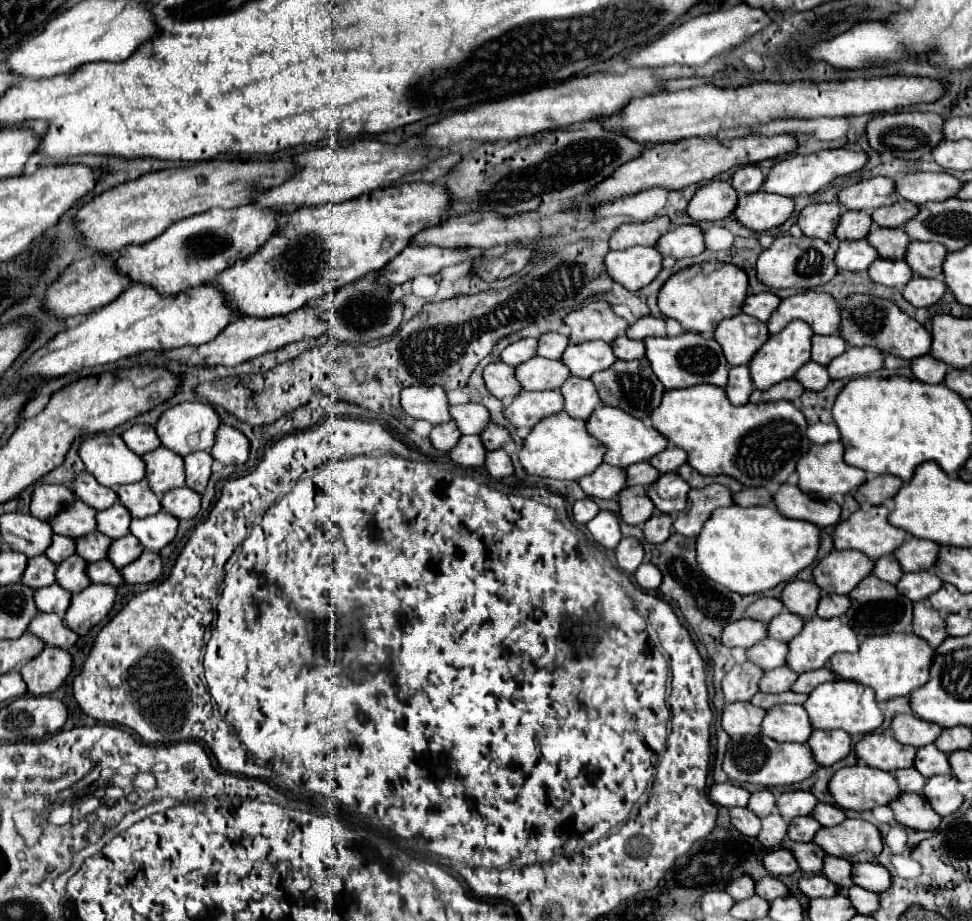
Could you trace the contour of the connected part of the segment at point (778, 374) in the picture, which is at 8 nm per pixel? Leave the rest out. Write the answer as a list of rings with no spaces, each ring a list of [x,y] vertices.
[[[792,321],[780,333],[772,335],[750,361],[750,375],[752,375],[754,387],[764,391],[764,389],[770,389],[774,383],[780,383],[782,379],[794,377],[796,371],[810,361],[812,335],[814,335],[814,331],[810,331],[810,325],[802,323],[802,321]]]

